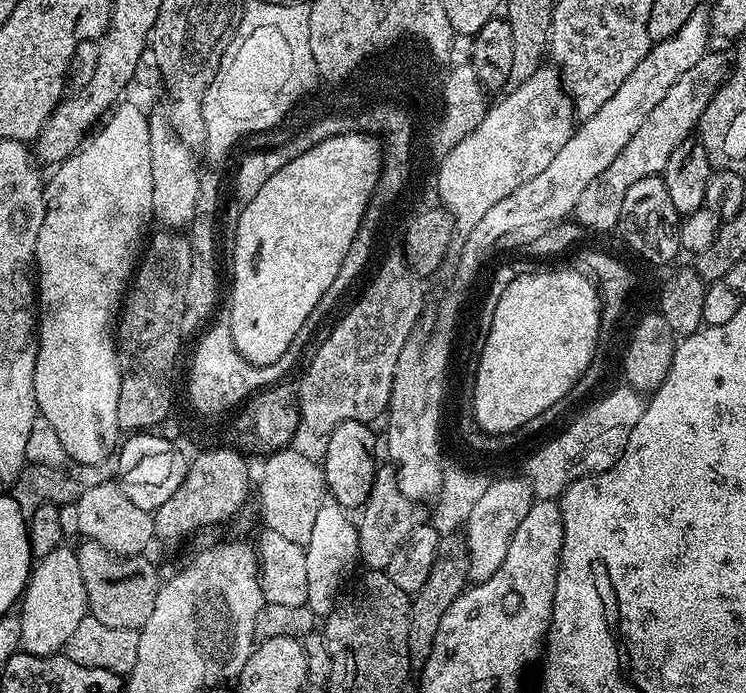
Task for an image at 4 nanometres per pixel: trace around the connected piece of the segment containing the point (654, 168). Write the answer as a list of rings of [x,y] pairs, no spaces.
[[[709,50],[705,52],[674,86],[670,86],[666,98],[646,114],[646,122],[638,126],[634,138],[622,146],[622,154],[582,190],[582,194],[576,203],[574,219],[581,229],[592,232],[608,232],[617,227],[622,214],[622,198],[626,198],[626,193],[630,191],[630,186],[634,182],[642,182],[642,178],[647,176],[659,176],[663,173],[666,162],[670,162],[670,154],[683,140],[689,139],[697,131],[702,114],[706,106],[710,106],[710,98],[719,90],[730,71],[729,57],[724,57],[722,53]]]

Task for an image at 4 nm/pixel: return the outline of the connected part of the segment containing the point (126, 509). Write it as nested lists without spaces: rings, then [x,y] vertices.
[[[115,482],[91,487],[74,503],[74,510],[79,515],[79,535],[85,540],[93,540],[116,556],[139,556],[147,553],[148,543],[156,540],[156,527],[152,521],[153,513],[134,506],[126,494],[122,494]]]

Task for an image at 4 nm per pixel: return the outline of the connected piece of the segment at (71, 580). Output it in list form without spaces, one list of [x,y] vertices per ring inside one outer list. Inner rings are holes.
[[[71,547],[50,550],[50,554],[35,561],[18,604],[18,615],[22,622],[23,651],[35,656],[54,656],[64,649],[78,622],[89,615],[82,570],[78,570],[78,558]]]

